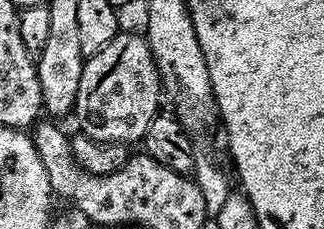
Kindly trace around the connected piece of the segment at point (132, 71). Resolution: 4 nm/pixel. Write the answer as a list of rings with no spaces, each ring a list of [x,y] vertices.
[[[122,33],[102,49],[95,57],[87,60],[82,73],[82,89],[78,89],[78,101],[75,114],[80,115],[83,134],[89,135],[99,143],[123,143],[125,145],[139,144],[146,137],[150,125],[161,114],[160,87],[162,91],[162,76],[156,58],[152,56],[152,47],[147,38]]]

